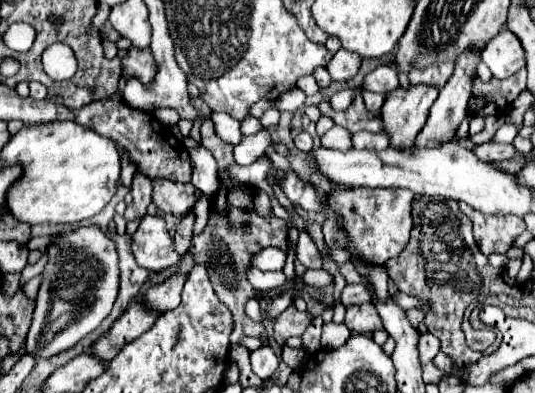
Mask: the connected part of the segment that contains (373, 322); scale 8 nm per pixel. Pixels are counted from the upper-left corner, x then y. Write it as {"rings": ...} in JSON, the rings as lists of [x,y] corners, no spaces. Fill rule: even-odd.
{"rings":[[[361,303],[347,307],[345,325],[355,333],[371,333],[375,329],[383,329],[379,321],[379,313],[373,303]]]}

